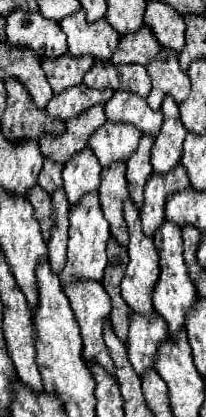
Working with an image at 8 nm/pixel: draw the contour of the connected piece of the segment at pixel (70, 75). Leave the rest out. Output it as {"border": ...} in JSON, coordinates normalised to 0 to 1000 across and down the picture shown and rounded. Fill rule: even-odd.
{"border":[[[335,122],[286,132],[286,137],[228,137],[199,146],[228,189],[248,199],[248,213],[267,223],[296,223],[316,209],[383,204],[403,194],[403,180],[451,161],[451,137],[442,132],[393,132],[354,137]]]}

